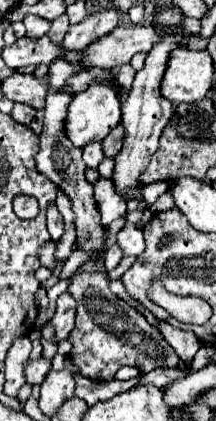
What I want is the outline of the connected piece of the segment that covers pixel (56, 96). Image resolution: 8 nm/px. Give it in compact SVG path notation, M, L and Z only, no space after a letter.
M55 58L49 66L49 90L47 90L47 104L45 104L45 122L43 122L43 132L41 132L41 150L37 154L37 170L51 178L73 202L75 210L75 224L77 224L77 242L81 250L91 250L97 256L99 248L103 246L103 226L101 226L101 216L93 198L93 186L85 180L85 162L81 158L81 148L73 146L69 138L65 138L65 114L69 108L69 102L73 100L73 94L67 90L67 80L77 74L83 66L71 64L65 58Z

